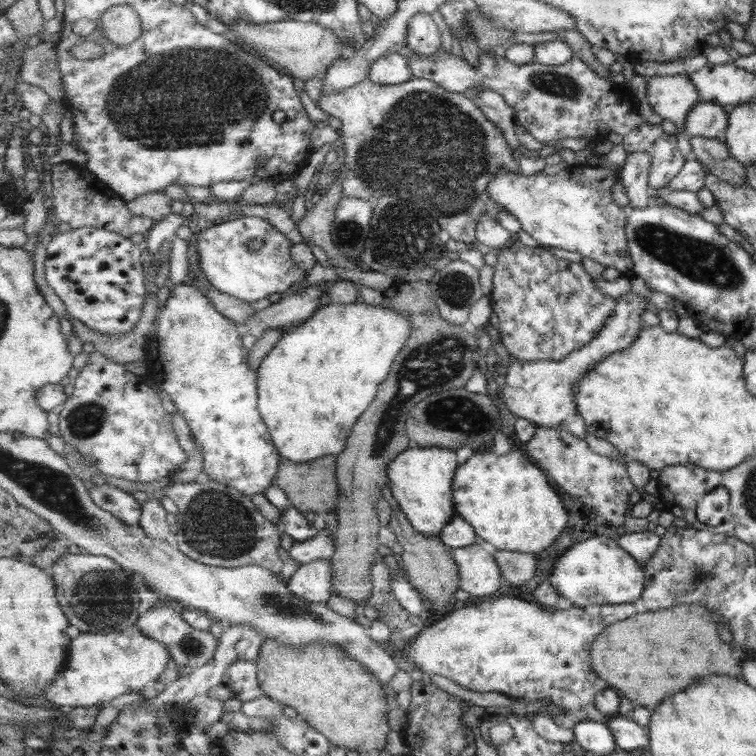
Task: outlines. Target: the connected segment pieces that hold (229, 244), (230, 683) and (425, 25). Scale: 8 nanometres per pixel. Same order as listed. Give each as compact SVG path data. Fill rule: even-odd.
M243 215L221 222L208 230L195 232L191 245L199 251L199 266L217 290L250 303L269 299L277 292L286 294L293 284L304 283L307 278L307 269L299 266L291 255L293 242L265 218ZM251 240L260 240L261 247L249 250L247 242Z
M239 660L231 664L222 684L231 689L241 702L252 701L264 695L257 677L256 661Z
M427 14L416 15L408 26L407 49L433 58L433 54L443 48L443 36L439 26L433 22L433 18Z

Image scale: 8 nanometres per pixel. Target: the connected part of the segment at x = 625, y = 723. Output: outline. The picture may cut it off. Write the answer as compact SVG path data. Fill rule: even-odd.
M615 717L607 723L617 739L619 750L631 751L634 748L645 748L651 742L649 727L637 723L633 718Z

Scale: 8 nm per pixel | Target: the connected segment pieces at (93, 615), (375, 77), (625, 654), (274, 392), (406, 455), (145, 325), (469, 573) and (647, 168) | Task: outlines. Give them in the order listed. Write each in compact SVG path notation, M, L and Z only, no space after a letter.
M87 552L63 554L51 568L56 582L59 604L72 621L72 630L77 633L107 634L122 631L137 625L139 620L138 578L129 574L118 562L108 556L95 556Z
M407 52L386 54L371 66L370 80L380 84L404 84L416 78Z
M675 605L670 609L647 610L610 624L593 642L593 669L626 700L653 712L667 696L697 684L703 676L721 674L741 678L743 658L733 656L729 643L719 639L714 617L707 607Z
M361 299L351 304L326 301L309 320L295 330L284 332L257 369L258 408L280 456L295 463L311 463L325 456L341 455L361 415L377 398L381 383L387 379L397 355L407 345L409 335L412 335L411 322L405 316L382 304L371 306Z
M418 445L401 452L389 466L390 491L399 503L401 512L423 536L438 538L457 515L453 485L459 467L454 450L422 448Z
M149 282L148 302L145 302L143 316L137 322L137 326L127 332L127 334L117 334L117 336L105 336L90 326L73 319L75 333L85 344L91 342L95 348L102 352L108 359L124 365L126 362L135 362L135 360L145 360L147 357L146 348L153 336L153 325L159 312L159 303L157 300L159 289L155 287L154 282Z
M479 544L463 548L450 548L453 558L460 565L462 590L471 596L491 596L501 588L503 577L494 554L489 554Z
M647 152L626 154L622 166L621 178L628 204L631 208L647 208L651 200L649 177L651 174L651 156Z

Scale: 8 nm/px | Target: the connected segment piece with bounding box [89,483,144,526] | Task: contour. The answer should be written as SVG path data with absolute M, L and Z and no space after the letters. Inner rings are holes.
M107 483L94 484L89 490L93 501L100 508L111 512L127 524L139 526L144 514L143 505L139 504L132 494Z

